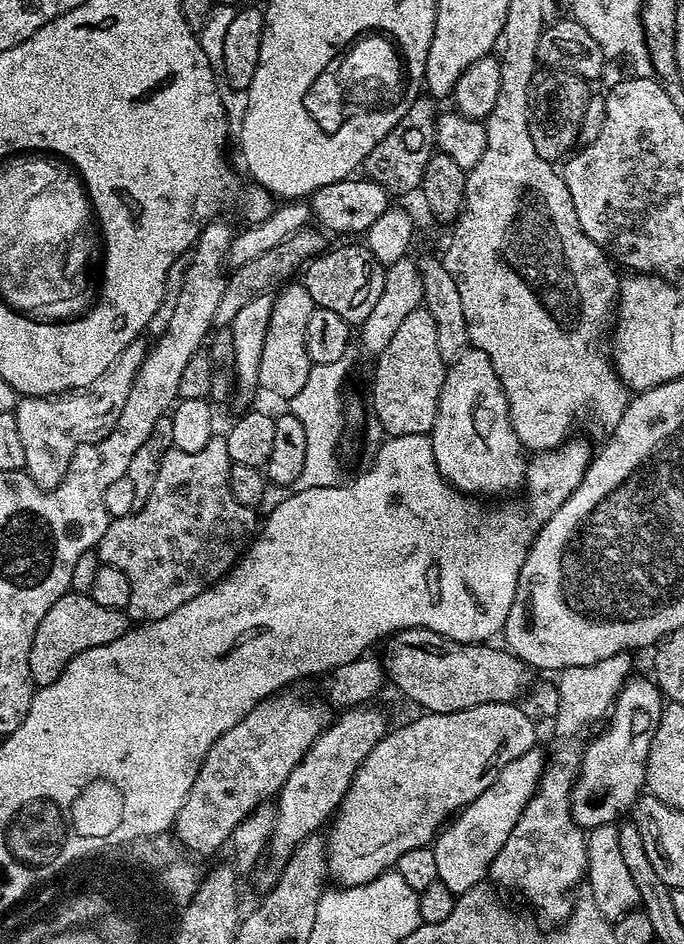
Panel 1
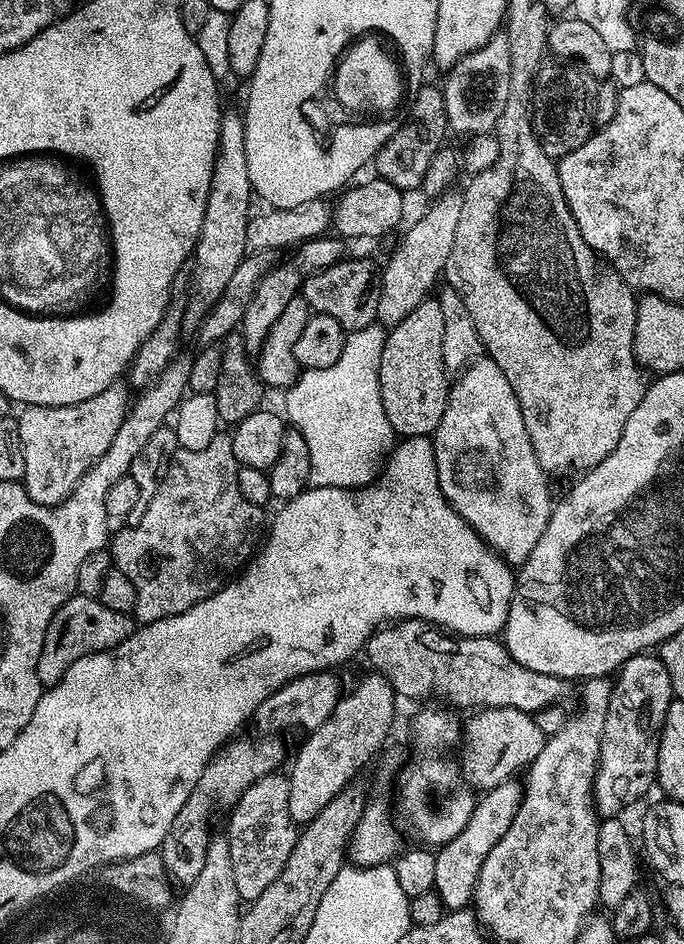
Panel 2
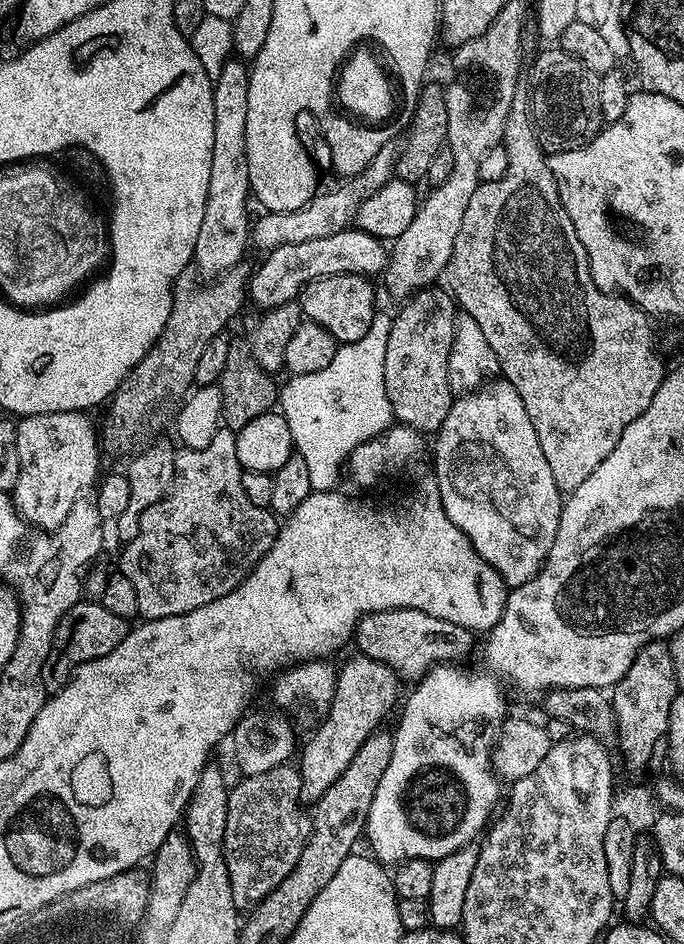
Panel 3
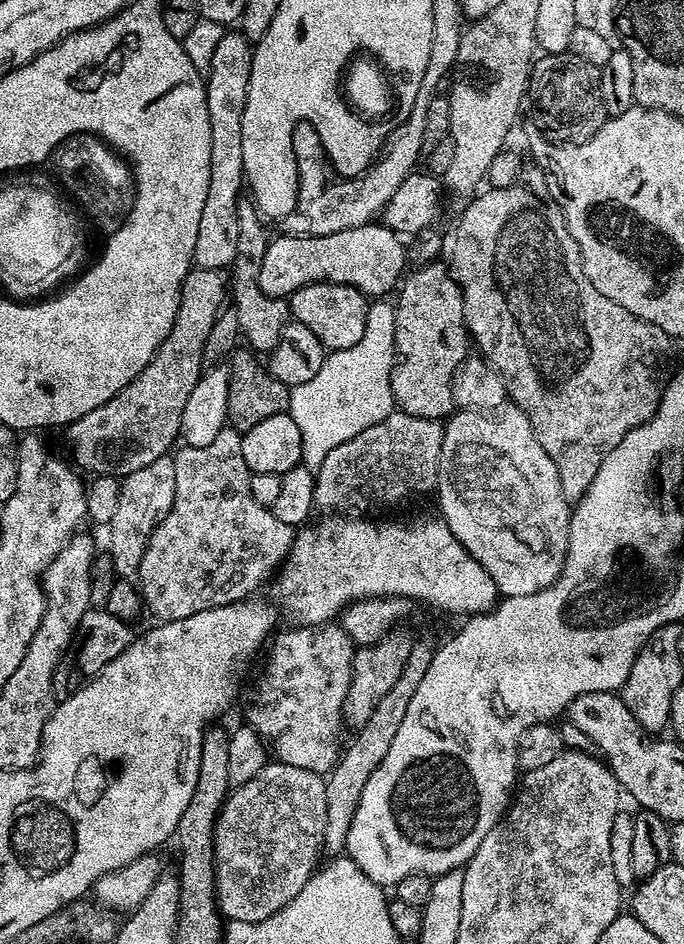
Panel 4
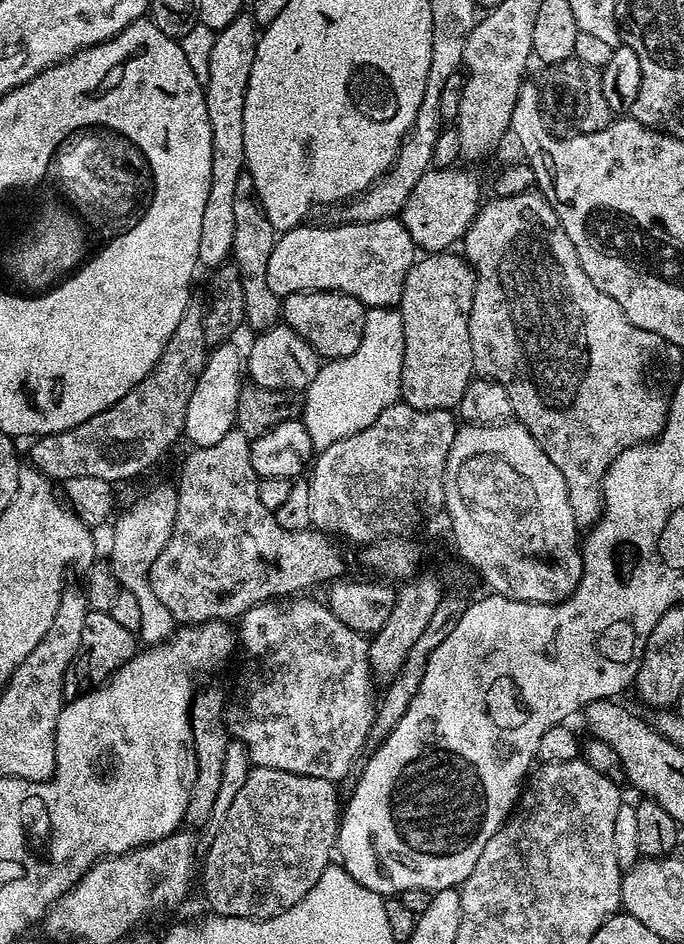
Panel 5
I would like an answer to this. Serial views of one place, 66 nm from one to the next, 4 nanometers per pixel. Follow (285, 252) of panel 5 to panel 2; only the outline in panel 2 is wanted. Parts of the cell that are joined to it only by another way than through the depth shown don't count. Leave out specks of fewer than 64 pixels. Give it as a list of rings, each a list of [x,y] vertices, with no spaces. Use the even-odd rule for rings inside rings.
[[[325,234],[316,237],[315,240],[308,240],[299,245],[289,255],[293,255],[289,260],[281,259],[265,274],[262,282],[258,282],[250,306],[246,306],[244,321],[241,322],[238,329],[242,334],[248,353],[259,353],[260,347],[264,345],[265,338],[270,334],[270,330],[274,326],[274,322],[278,322],[278,314],[282,314],[282,310],[286,310],[286,305],[290,301],[297,299],[298,293],[303,289],[308,277],[320,271],[321,268],[328,268],[332,264],[337,264],[340,260],[345,259],[345,241],[340,238],[331,240],[330,237],[331,235]]]

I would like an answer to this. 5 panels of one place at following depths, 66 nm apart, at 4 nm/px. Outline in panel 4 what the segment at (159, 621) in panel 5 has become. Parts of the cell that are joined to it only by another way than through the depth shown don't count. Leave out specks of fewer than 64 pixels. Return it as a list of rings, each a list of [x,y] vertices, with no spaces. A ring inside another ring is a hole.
[[[171,455],[154,458],[150,466],[142,466],[142,470],[134,470],[134,474],[123,477],[118,507],[106,526],[106,532],[109,532],[107,551],[116,567],[117,577],[135,577],[152,532],[170,506],[174,506],[174,462]]]

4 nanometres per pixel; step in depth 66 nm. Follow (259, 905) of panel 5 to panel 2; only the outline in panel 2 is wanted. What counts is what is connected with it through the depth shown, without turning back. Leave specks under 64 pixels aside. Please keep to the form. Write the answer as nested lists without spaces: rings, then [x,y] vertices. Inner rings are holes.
[[[273,774],[263,776],[254,782],[238,798],[238,802],[227,813],[228,845],[230,846],[230,862],[234,865],[234,883],[238,886],[241,901],[251,902],[282,874],[282,866],[286,866],[286,858],[290,858],[290,850],[294,850],[298,825],[290,818],[290,786],[287,775]]]

